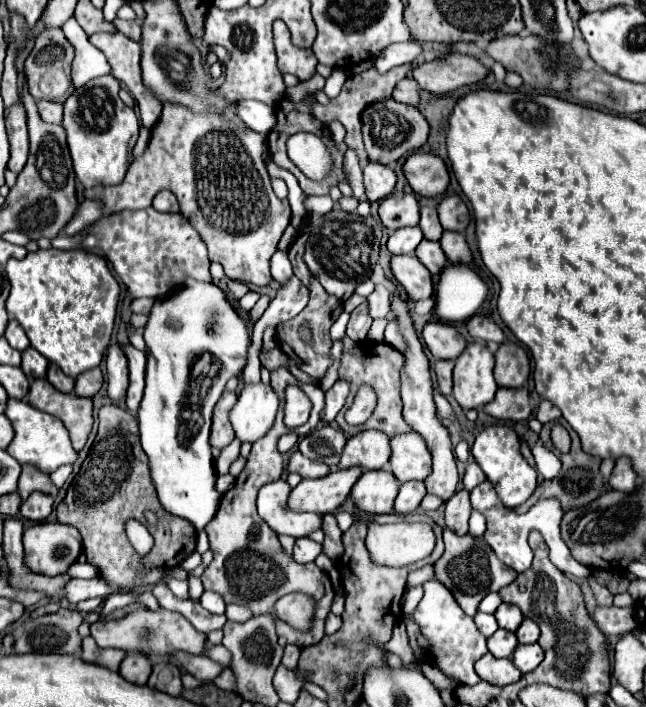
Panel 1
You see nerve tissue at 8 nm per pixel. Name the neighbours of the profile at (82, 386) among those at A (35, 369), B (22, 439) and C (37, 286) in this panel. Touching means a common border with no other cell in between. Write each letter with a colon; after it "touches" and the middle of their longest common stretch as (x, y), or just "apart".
A: apart
B: apart
C: touches (85, 371)

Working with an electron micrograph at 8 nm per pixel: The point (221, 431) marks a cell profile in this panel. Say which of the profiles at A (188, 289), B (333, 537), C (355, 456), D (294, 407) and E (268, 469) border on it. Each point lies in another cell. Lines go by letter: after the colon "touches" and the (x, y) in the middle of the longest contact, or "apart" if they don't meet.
A: touches (211, 419)
B: apart
C: apart
D: apart
E: apart

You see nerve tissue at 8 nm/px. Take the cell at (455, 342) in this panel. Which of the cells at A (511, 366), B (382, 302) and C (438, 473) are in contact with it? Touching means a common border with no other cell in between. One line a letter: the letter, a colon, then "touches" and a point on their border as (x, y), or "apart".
A: apart
B: apart
C: touches (423, 345)

